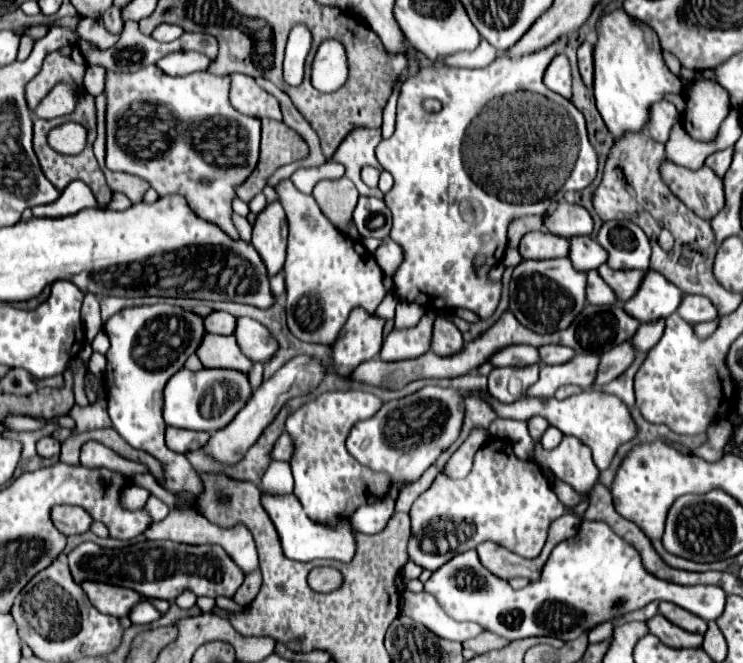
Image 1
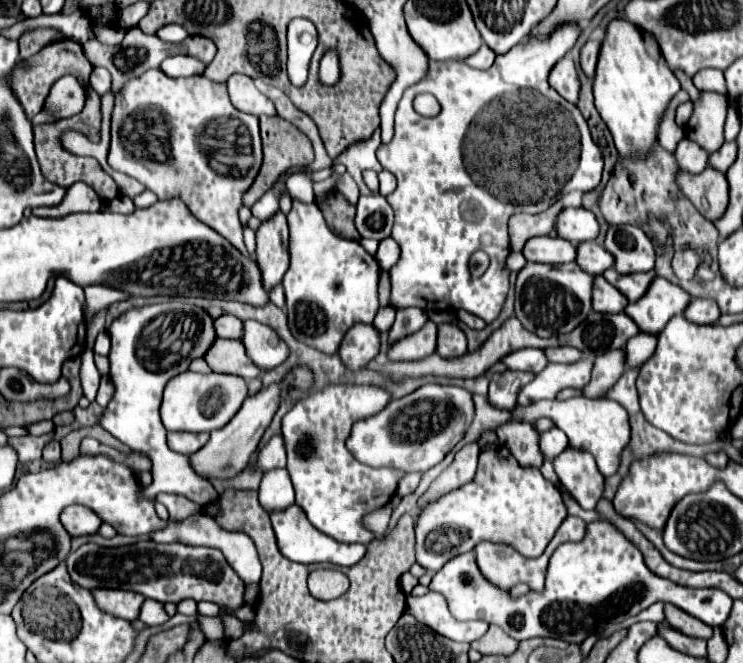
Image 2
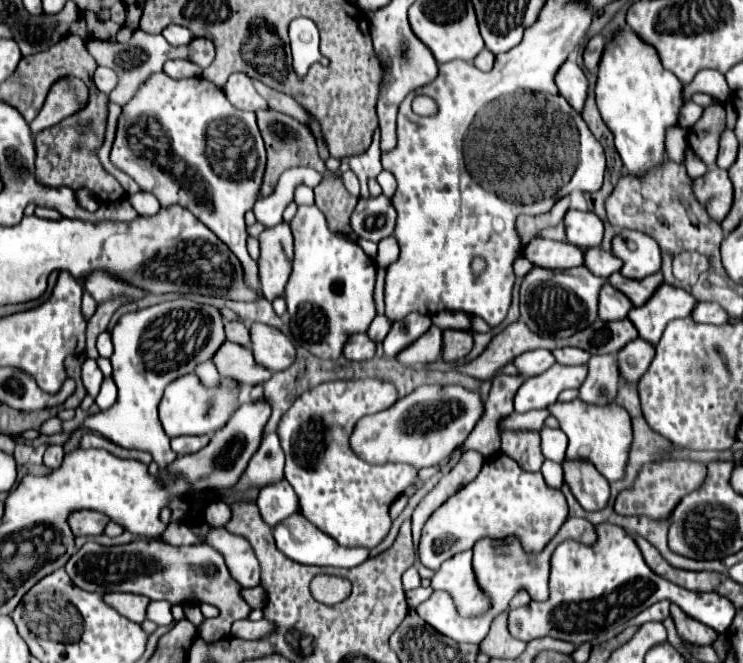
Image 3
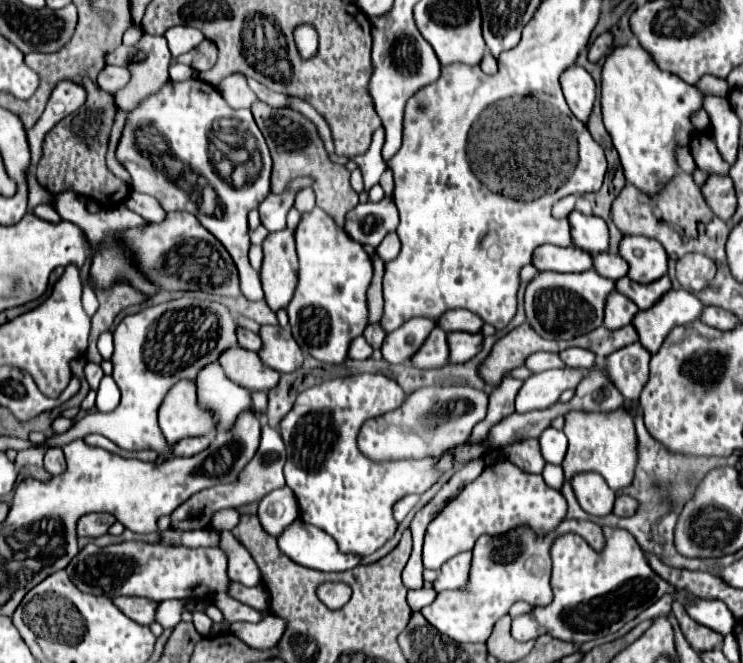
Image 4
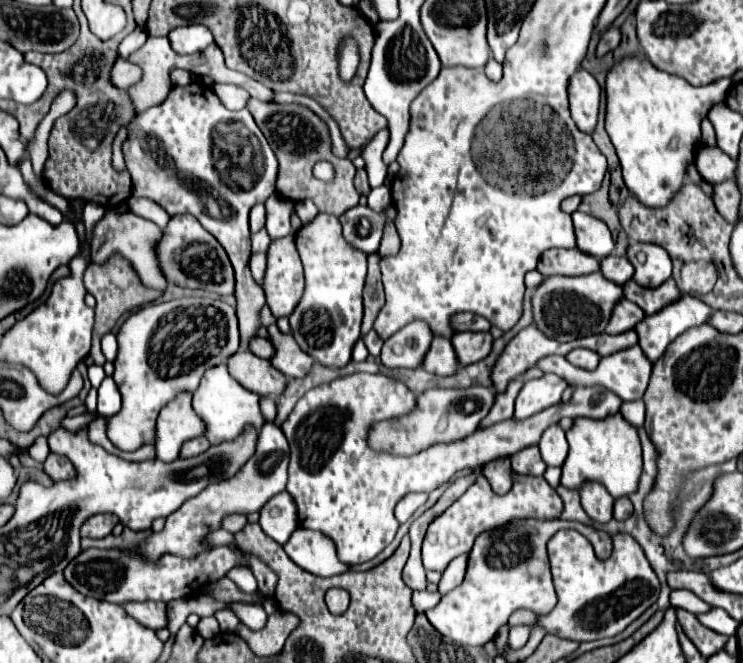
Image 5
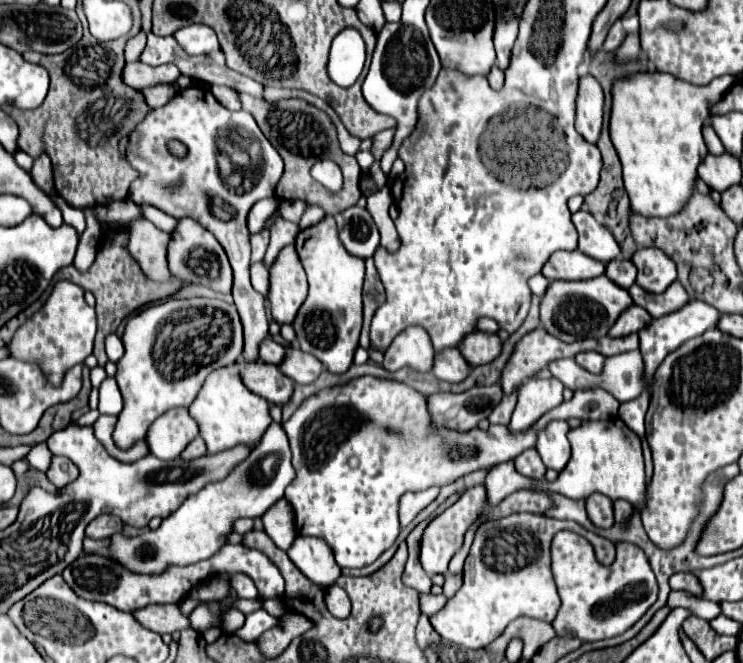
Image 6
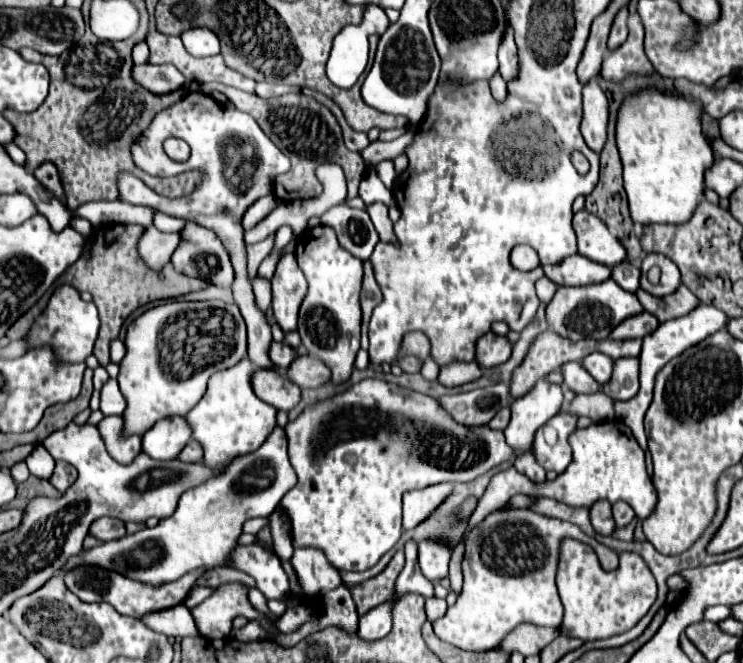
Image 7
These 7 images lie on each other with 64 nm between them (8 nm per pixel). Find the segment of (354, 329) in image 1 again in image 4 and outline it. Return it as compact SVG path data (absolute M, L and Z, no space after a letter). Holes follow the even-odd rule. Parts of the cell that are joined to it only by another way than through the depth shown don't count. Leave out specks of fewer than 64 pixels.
M358 336L350 342L350 348L348 348L348 358L352 360L366 360L372 356L372 346L364 340L364 336Z

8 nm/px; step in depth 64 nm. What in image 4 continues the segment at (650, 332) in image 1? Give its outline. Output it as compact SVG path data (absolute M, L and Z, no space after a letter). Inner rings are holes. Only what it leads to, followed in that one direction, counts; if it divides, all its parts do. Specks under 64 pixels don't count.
M628 344L606 358L606 372L624 398L636 400L648 380L650 354L640 344Z

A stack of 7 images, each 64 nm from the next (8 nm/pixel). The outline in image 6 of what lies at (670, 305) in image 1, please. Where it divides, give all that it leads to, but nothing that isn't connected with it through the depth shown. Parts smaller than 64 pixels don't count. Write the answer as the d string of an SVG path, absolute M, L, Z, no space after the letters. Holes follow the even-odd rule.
M692 298L692 300L688 300L688 304L684 304L684 308L670 312L664 318L654 318L648 326L644 326L638 332L638 336L640 336L640 352L642 352L642 358L646 364L648 380L652 380L656 368L660 366L664 356L668 356L668 352L674 352L680 344L684 344L684 340L690 340L692 336L700 336L708 328L714 328L718 318L720 318L720 312L716 308L712 308L710 304L706 304L702 300Z

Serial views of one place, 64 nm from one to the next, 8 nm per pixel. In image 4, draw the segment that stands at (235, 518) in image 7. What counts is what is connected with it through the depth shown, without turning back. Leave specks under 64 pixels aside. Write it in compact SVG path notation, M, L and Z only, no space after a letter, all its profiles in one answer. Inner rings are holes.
M262 426L262 440L260 440L260 448L254 454L254 458L246 464L246 468L240 472L238 480L232 484L220 484L214 488L206 488L198 494L194 494L192 498L188 498L184 504L180 504L174 512L172 512L172 528L176 530L200 530L200 528L208 528L210 518L214 512L222 510L222 508L240 508L246 506L254 500L260 500L262 496L266 496L268 492L284 486L284 468L286 462L286 452L284 452L284 442L280 440L280 434L270 428L270 426Z

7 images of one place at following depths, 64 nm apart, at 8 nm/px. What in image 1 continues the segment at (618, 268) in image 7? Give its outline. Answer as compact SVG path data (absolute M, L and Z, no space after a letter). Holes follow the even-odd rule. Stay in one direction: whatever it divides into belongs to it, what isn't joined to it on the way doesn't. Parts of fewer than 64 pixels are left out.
M572 236L568 258L572 260L572 266L576 270L588 272L588 270L594 270L600 264L604 264L608 254L592 236Z

